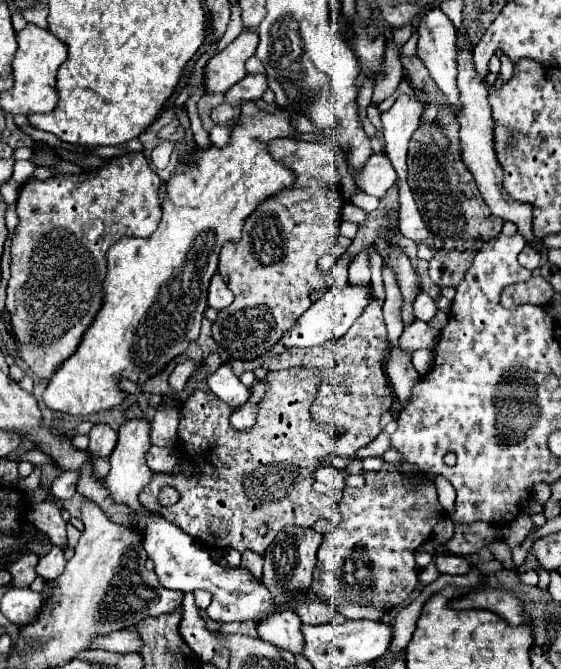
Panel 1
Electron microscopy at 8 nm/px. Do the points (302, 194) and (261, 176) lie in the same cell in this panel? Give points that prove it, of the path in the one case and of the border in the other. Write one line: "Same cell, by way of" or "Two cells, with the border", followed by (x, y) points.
Two cells, with the border (260, 206), (268, 198), (280, 195), (284, 190), (293, 189), (296, 179), (295, 171), (287, 168), (283, 162), (277, 161), (268, 150)

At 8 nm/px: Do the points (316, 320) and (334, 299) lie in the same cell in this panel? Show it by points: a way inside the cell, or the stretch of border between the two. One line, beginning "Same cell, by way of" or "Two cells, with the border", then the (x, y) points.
Same cell, by way of (329, 310)

